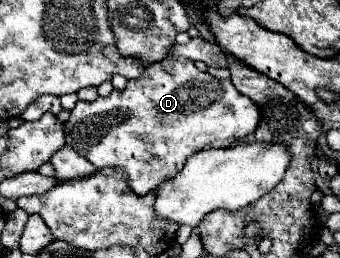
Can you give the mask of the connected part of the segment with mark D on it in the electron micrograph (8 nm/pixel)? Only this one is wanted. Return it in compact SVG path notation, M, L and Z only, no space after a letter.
M168 56L162 62L146 66L140 78L128 80L128 86L120 92L114 90L106 98L96 98L94 102L78 102L64 124L66 144L78 154L88 158L96 168L120 166L128 174L128 186L136 194L148 194L156 190L162 182L174 178L186 160L200 150L228 148L236 140L252 134L260 124L260 106L250 98L242 96L230 80L220 80L208 72L200 72L192 60L180 56Z

